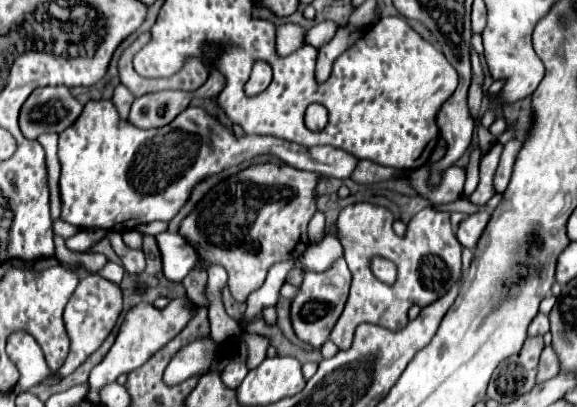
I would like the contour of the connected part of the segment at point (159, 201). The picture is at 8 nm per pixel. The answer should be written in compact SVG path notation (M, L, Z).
M111 100L89 102L83 108L83 114L75 122L75 126L63 130L59 134L59 160L61 160L61 196L63 196L63 220L75 228L103 228L111 232L129 232L139 224L147 224L153 220L169 222L181 206L187 202L191 188L229 166L235 166L243 160L251 160L259 154L273 154L285 164L291 164L299 170L319 172L323 176L345 180L351 176L357 166L357 158L345 154L333 146L299 146L275 136L241 136L237 138L229 132L215 116L207 114L203 108L189 106L183 110L171 124L155 130L141 130L129 122L123 122Z

